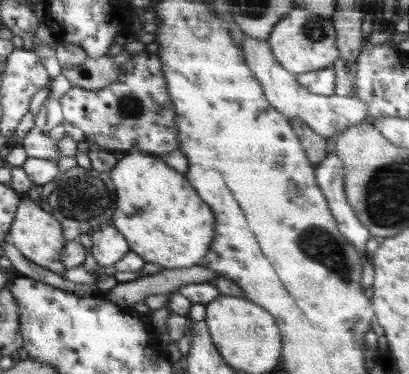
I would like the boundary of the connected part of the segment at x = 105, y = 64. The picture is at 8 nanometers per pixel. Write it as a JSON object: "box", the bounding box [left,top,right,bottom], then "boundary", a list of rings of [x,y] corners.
{"box":[60,57,121,90],"boundary":[[[111,57],[88,59],[73,68],[61,67],[60,73],[71,83],[71,86],[85,90],[99,90],[117,81],[121,65],[113,62]]]}

